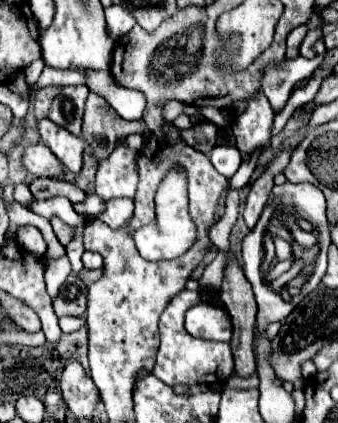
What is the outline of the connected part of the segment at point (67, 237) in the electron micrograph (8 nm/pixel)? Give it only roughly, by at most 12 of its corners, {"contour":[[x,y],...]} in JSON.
{"contour":[[50,218],[52,230],[62,246],[72,240],[72,228],[60,218]]}

